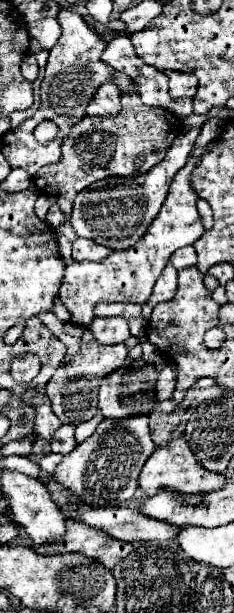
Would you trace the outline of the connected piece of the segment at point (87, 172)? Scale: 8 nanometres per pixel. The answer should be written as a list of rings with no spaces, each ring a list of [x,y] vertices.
[[[138,89],[134,94],[121,92],[122,112],[108,118],[82,118],[72,126],[62,142],[62,160],[54,166],[44,166],[34,176],[34,184],[42,194],[62,200],[74,200],[80,190],[108,176],[136,176],[148,172],[164,158],[168,146],[182,132],[182,120],[164,108],[142,104]]]

